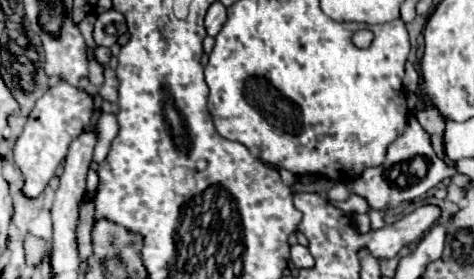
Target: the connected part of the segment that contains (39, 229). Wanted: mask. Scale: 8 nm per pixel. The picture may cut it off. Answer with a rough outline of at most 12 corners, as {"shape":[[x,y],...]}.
{"shape":[[50,213],[39,214],[30,232],[40,238],[52,238]]}

